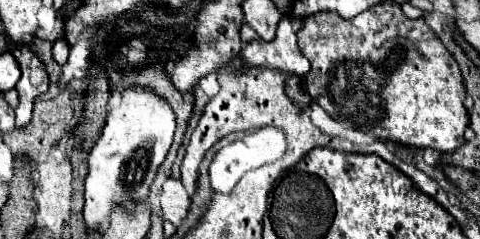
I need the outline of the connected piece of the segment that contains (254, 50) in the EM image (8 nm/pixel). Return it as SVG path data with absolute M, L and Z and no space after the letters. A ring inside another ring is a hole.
M283 18L279 22L277 28L277 38L265 42L265 40L253 40L249 44L243 46L243 50L235 56L239 58L239 72L245 72L249 66L267 66L271 70L281 70L281 72L291 72L297 76L305 76L309 72L309 60L301 54L299 46L297 46L297 30L301 26L301 20L291 20L291 18Z

